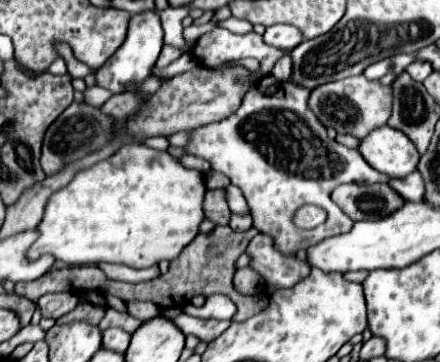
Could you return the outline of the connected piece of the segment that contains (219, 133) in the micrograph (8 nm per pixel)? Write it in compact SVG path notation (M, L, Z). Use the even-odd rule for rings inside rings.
M293 81L279 83L273 95L263 95L257 87L251 87L231 117L191 131L191 143L185 147L187 153L207 159L211 169L225 173L231 185L241 189L251 209L253 227L273 237L275 247L283 255L295 255L321 239L351 230L354 221L331 201L333 189L341 183L385 183L405 201L423 201L423 179L419 171L391 179L367 165L357 149L349 149L327 137L325 127L307 105L309 93L307 87ZM309 203L323 207L327 221L315 229L299 229L293 223L293 215Z

